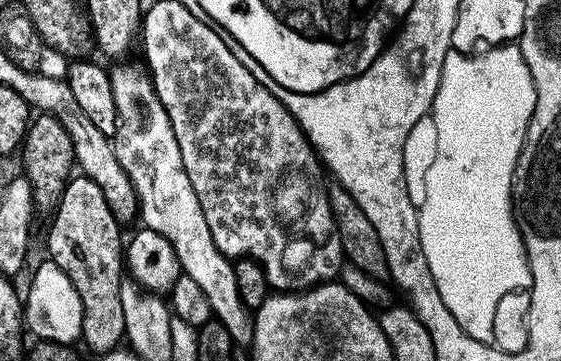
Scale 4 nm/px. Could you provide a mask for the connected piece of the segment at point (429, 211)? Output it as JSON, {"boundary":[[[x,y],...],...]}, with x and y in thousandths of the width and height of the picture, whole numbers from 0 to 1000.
{"boundary":[[[898,119],[895,127],[870,130],[865,144],[834,150],[831,144],[800,141],[793,150],[793,172],[786,180],[786,216],[779,238],[775,283],[768,294],[766,319],[783,341],[783,432],[774,438],[766,479],[761,482],[761,557],[750,571],[750,618],[754,684],[759,687],[761,720],[768,720],[768,753],[775,753],[775,776],[783,776],[783,809],[790,809],[790,831],[811,853],[811,875],[829,892],[831,911],[856,942],[875,939],[875,900],[882,867],[882,831],[918,798],[918,787],[939,787],[939,742],[932,731],[932,687],[925,687],[925,654],[918,654],[918,632],[911,632],[911,609],[918,590],[911,584],[911,507],[918,490],[918,463],[925,432],[932,424],[932,388],[939,380],[939,352],[954,302],[954,241],[943,183],[932,158],[932,136],[923,119]]]}

